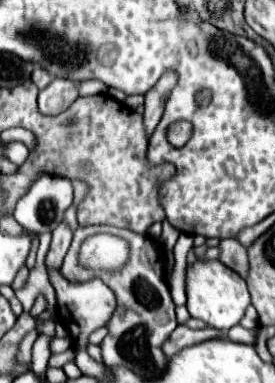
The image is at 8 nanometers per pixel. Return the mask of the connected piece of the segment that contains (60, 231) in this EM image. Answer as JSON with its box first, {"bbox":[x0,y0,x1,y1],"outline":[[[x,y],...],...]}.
{"bbox":[46,221,72,269],"outline":[[[62,221],[54,231],[52,231],[52,245],[46,255],[46,267],[48,269],[58,269],[62,265],[62,259],[70,247],[72,241],[72,229]]]}

